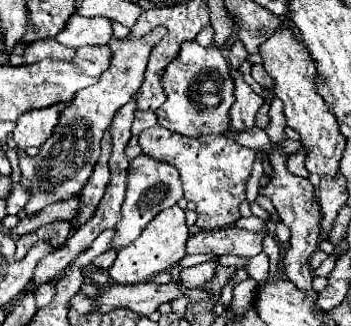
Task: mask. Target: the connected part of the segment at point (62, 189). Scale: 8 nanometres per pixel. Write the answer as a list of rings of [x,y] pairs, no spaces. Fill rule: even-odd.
[[[157,26],[141,38],[113,36],[109,42],[111,62],[109,62],[107,70],[99,76],[99,82],[85,90],[79,90],[75,94],[75,98],[69,102],[69,106],[61,112],[53,134],[41,146],[39,156],[35,156],[35,158],[21,156],[19,158],[21,176],[23,176],[21,186],[31,190],[31,200],[25,206],[25,212],[29,216],[37,214],[47,204],[73,198],[87,184],[89,176],[93,174],[93,166],[99,158],[99,152],[101,152],[103,130],[113,122],[115,112],[123,104],[127,104],[129,98],[141,88],[149,52],[153,50],[153,46],[157,42],[161,42],[161,38],[165,34],[167,34],[167,28]]]

